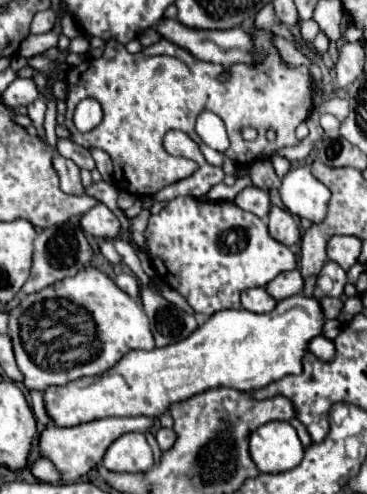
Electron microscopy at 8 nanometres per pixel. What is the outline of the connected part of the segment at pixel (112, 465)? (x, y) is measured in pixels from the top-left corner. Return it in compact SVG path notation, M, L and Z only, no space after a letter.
M142 433L118 437L104 455L104 467L116 473L146 473L152 463L152 449Z

